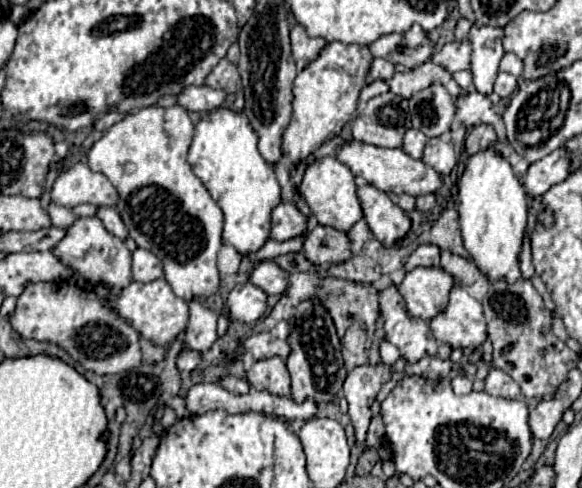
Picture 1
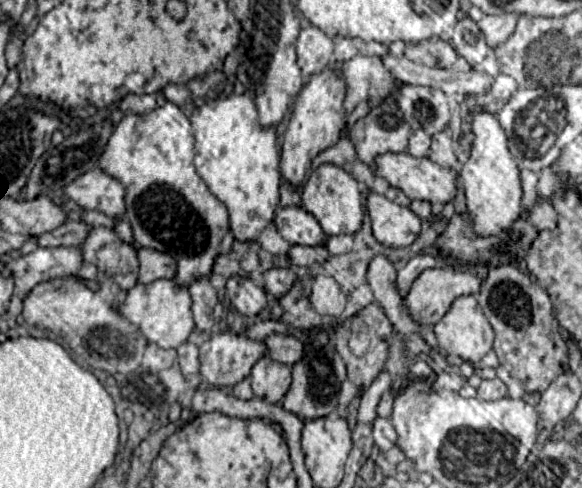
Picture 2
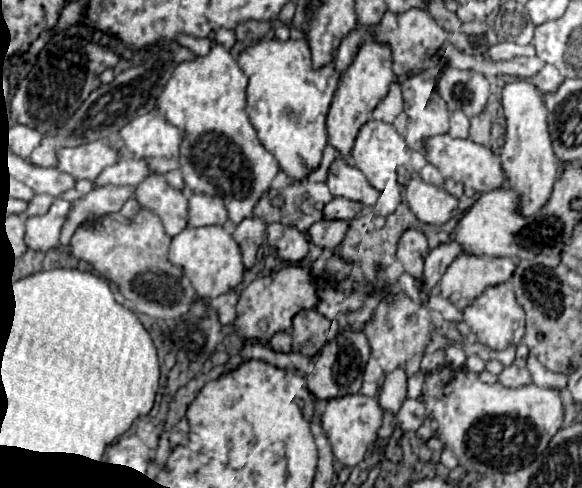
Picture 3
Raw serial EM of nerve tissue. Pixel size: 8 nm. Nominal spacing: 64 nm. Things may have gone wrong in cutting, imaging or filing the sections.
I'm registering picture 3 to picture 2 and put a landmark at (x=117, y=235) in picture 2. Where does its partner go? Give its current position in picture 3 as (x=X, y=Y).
(x=164, y=179)

